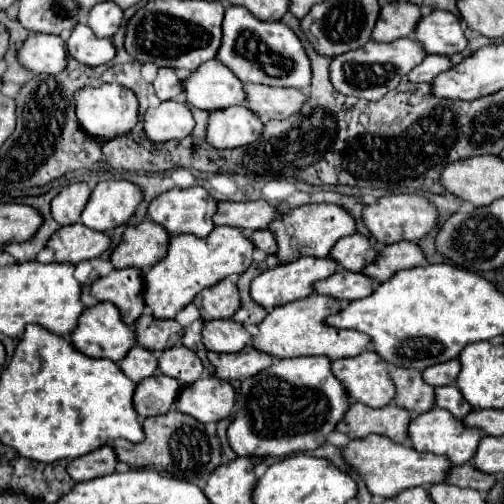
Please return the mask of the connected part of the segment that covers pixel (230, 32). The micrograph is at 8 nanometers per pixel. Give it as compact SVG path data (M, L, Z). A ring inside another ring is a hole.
M228 6L222 22L222 44L216 54L242 84L308 88L310 86L310 62L298 40L298 36L282 22L260 22L242 6ZM262 52L262 58L260 58Z

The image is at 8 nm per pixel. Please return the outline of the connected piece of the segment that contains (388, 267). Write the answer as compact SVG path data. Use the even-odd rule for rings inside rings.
M396 242L396 244L384 246L376 262L364 268L364 274L368 274L380 284L384 280L390 280L398 270L416 268L422 264L426 264L426 256L416 242Z

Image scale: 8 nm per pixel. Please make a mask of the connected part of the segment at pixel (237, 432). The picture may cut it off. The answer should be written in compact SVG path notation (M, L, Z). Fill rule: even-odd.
M306 356L300 360L278 360L270 368L258 372L252 378L242 380L236 406L234 420L228 426L228 442L238 456L290 456L294 452L308 452L322 446L328 434L336 428L336 424L344 418L344 412L350 408L348 392L340 388L336 376L332 376L330 368L332 360L328 356Z

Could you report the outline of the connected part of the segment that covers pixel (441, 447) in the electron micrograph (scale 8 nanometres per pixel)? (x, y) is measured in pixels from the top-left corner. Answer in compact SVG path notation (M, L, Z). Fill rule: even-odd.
M432 408L420 416L416 416L410 422L410 440L412 440L412 448L416 448L418 452L434 452L434 454L444 454L450 458L452 464L460 466L466 464L474 454L476 454L476 444L480 442L480 438L484 436L482 430L478 428L470 428L466 426L462 420L456 420L448 410L444 408Z

